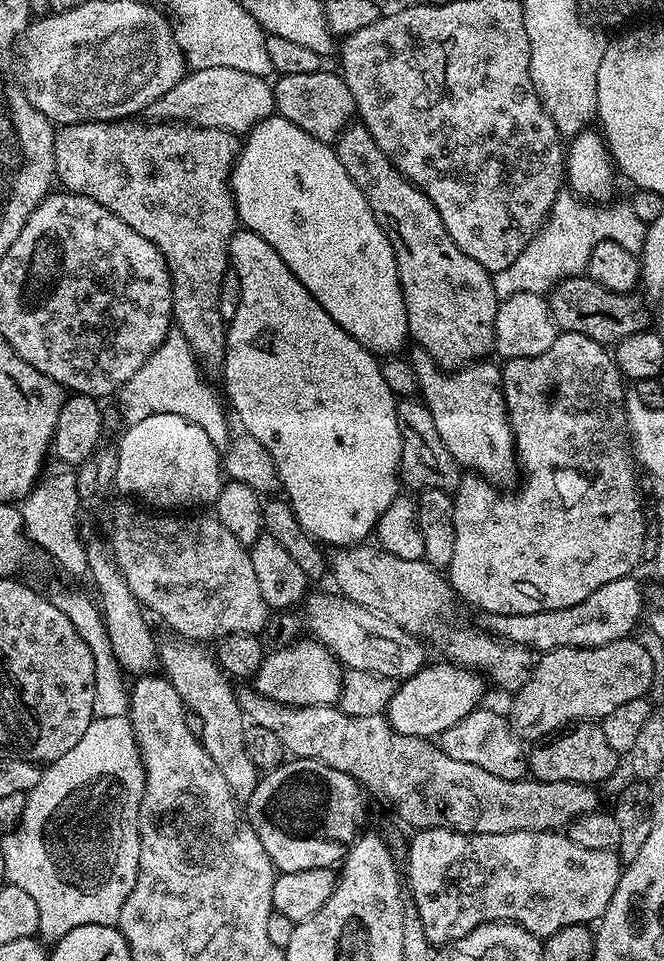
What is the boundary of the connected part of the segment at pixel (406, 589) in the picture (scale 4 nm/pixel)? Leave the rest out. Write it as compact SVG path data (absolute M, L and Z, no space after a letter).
M378 546L368 547L337 548L327 557L326 568L340 587L337 588L339 595L394 622L394 626L403 632L441 648L447 663L460 664L489 681L492 679L508 694L519 692L534 667L533 649L501 640L480 626L472 629L464 624L455 624L458 605L456 591L449 584L447 575L431 568L427 560L394 558L394 554L384 552Z

